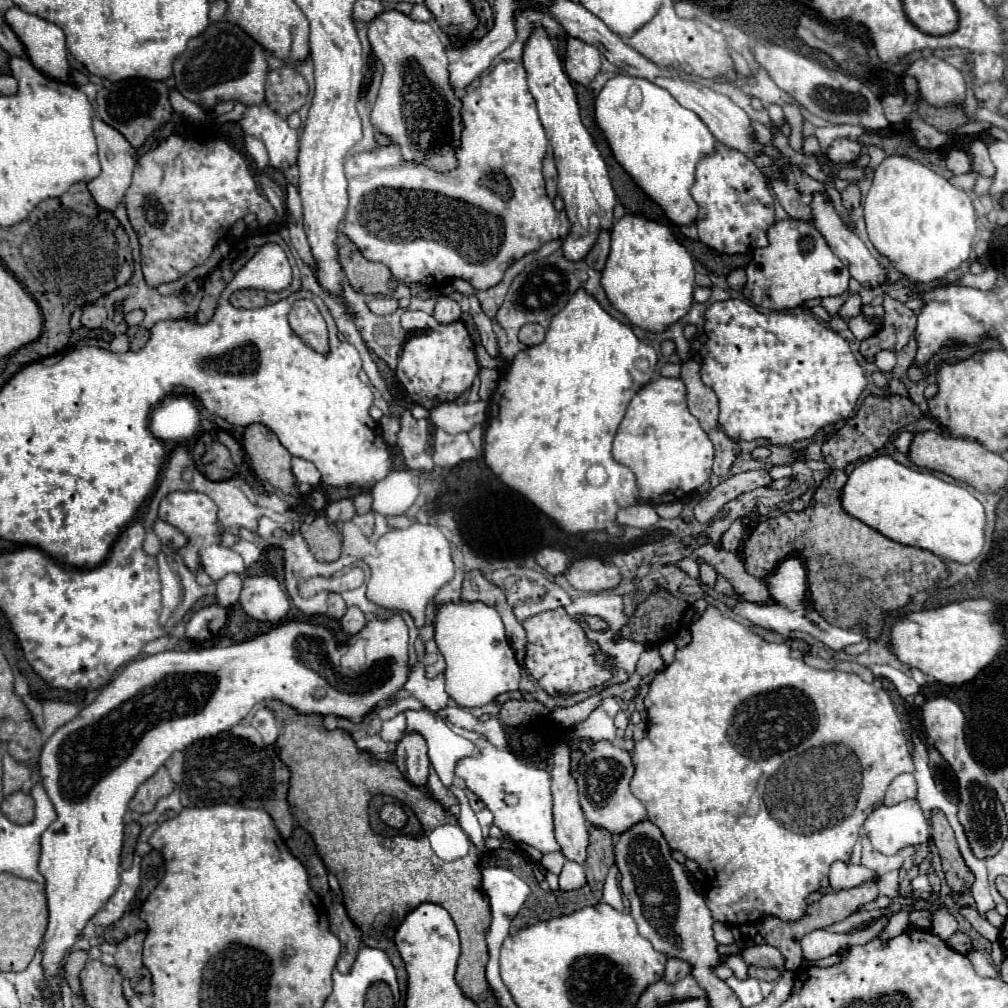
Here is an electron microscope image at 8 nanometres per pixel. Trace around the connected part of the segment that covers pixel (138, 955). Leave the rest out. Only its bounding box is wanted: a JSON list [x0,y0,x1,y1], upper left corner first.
[114,933,152,995]

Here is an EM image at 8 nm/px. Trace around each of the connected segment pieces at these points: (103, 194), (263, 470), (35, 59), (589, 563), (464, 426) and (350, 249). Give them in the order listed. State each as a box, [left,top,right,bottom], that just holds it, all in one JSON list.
[[88,117,138,211],[242,423,294,495],[4,7,70,83],[564,555,620,591],[430,401,488,433],[336,235,394,295]]

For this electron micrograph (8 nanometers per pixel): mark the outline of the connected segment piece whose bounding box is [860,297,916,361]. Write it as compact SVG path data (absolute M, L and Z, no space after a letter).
M884 297L884 325L878 333L862 341L860 353L872 361L874 353L880 349L900 351L914 335L914 329L916 329L916 315L904 303Z

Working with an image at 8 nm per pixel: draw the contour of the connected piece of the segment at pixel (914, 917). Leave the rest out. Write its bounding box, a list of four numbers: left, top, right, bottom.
[910,911,930,931]

